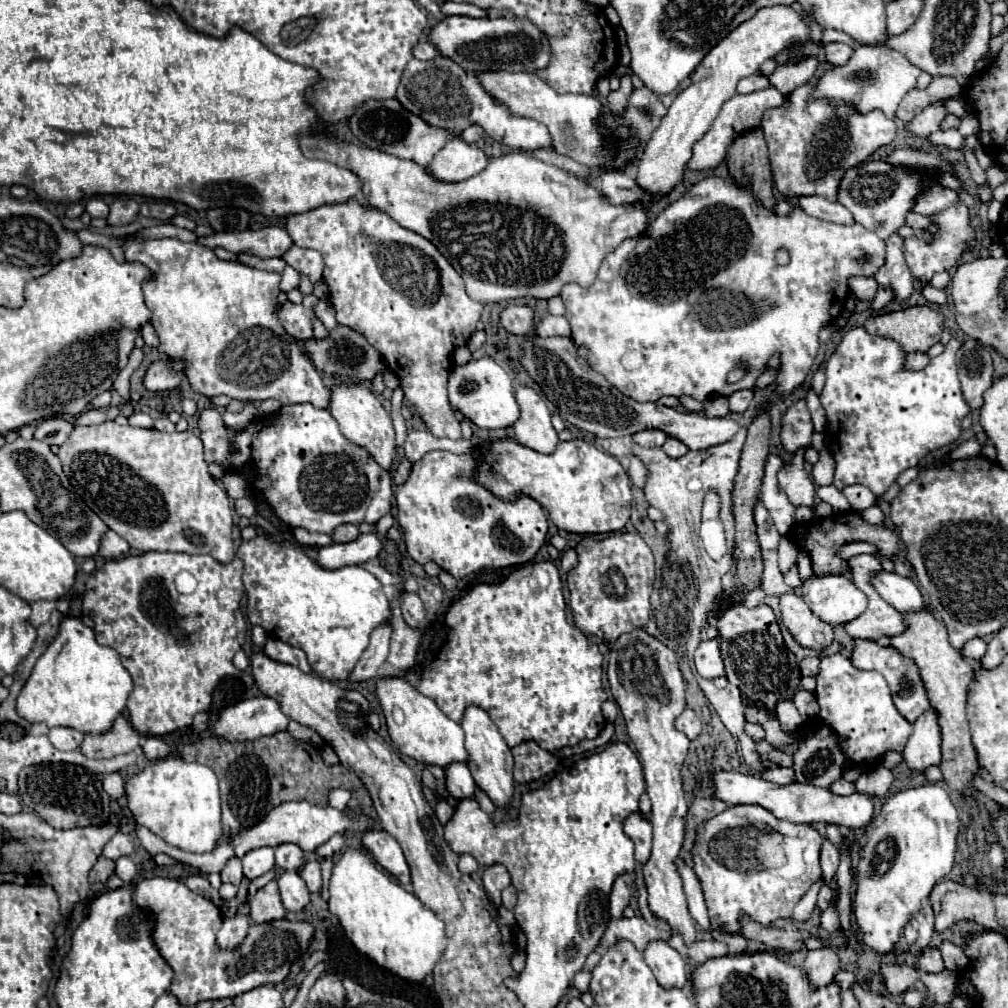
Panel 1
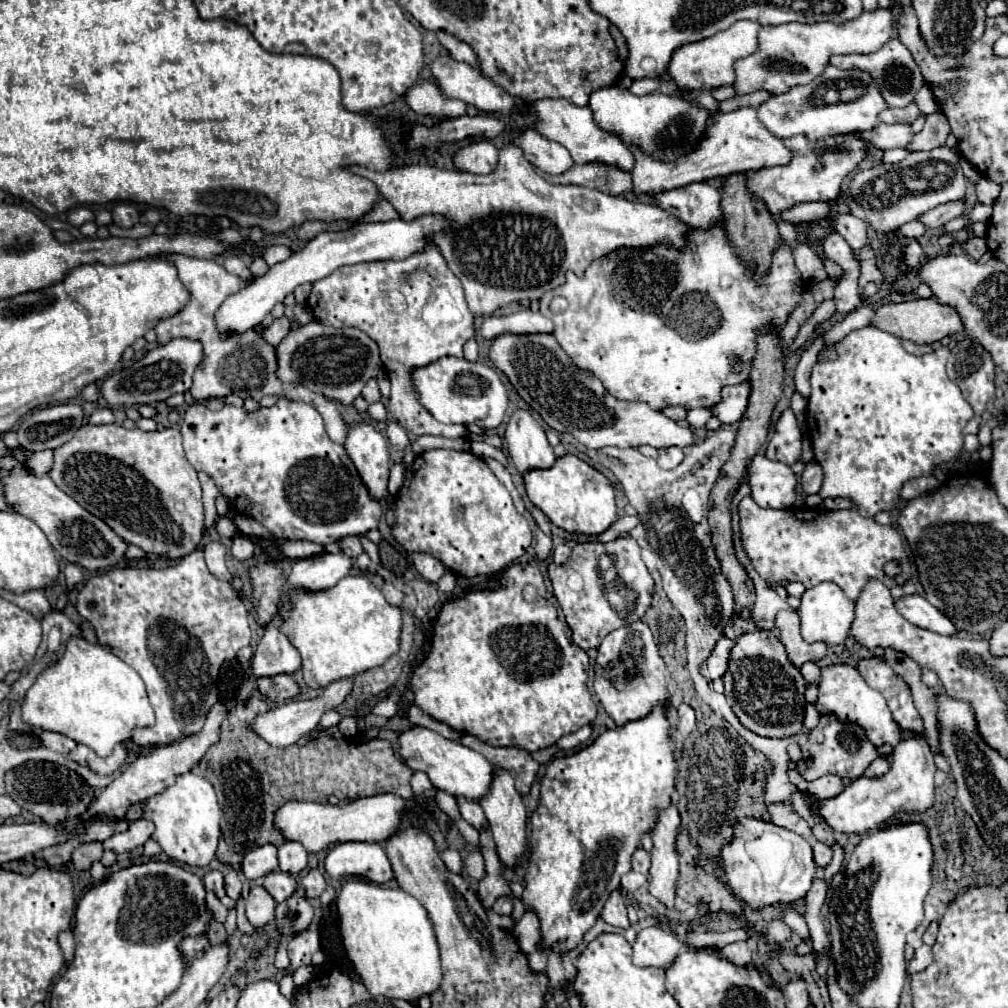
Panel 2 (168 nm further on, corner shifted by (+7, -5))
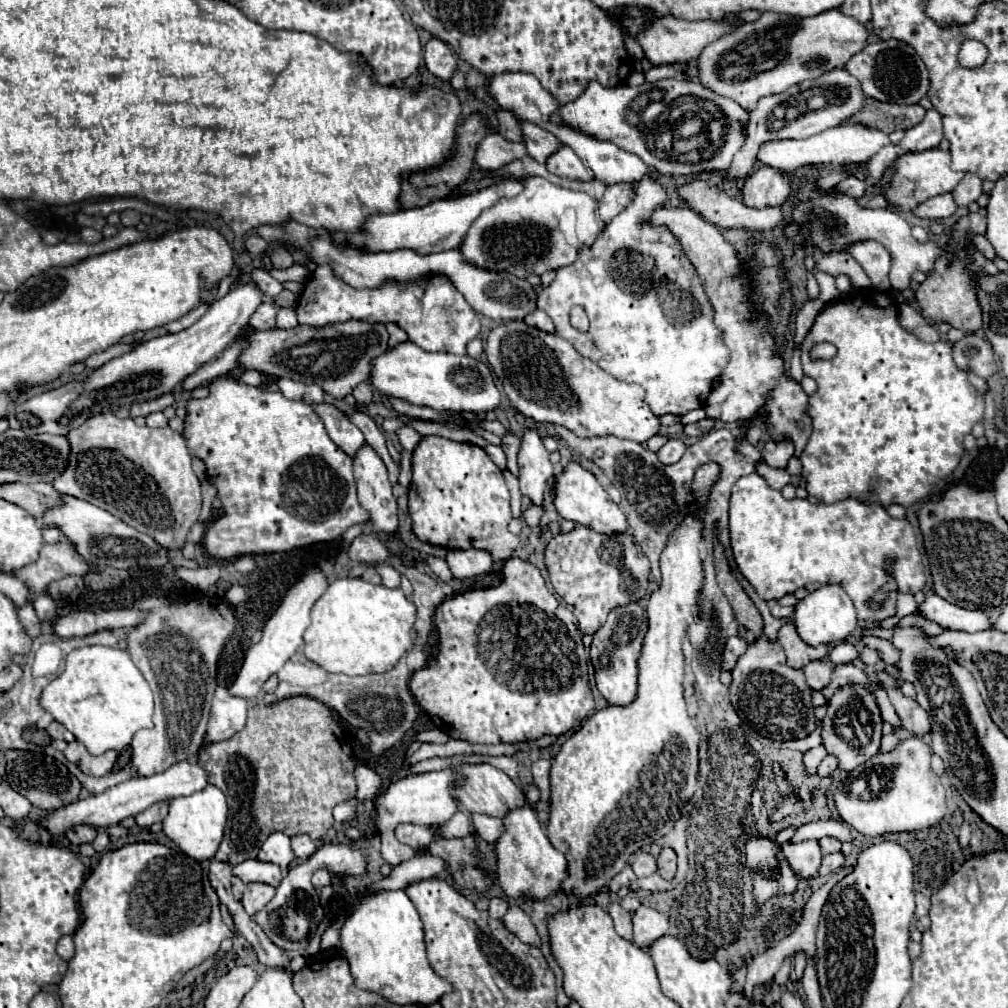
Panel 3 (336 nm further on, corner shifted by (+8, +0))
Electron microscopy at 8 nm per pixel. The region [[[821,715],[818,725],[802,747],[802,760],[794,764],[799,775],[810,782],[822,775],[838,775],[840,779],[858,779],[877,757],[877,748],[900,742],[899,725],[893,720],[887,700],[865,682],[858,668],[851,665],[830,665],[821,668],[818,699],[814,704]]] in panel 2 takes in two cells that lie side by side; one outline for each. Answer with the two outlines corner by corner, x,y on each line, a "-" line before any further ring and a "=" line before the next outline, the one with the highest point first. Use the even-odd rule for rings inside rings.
830,665
821,668
821,679
818,685
818,699
814,704
819,714
836,715
840,721
858,723
876,748
889,744
895,747
900,742
899,725
893,720
887,700
865,682
858,668
851,665
=
822,715
818,725
809,734
809,741
802,747
802,760
794,764
799,775
810,782
822,775
838,775
840,779
858,779
877,757
877,748
869,741
866,731
858,723
840,721
836,715

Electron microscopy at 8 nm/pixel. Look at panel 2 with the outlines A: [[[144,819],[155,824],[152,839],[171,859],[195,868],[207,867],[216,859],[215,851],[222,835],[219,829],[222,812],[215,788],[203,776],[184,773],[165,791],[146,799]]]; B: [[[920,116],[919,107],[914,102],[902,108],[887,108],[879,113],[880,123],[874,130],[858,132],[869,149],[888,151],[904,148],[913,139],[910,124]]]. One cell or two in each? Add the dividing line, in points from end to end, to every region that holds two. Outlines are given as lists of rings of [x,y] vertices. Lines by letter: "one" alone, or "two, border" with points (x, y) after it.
A: one
B: two, border (880, 122), (895, 123), (909, 124)

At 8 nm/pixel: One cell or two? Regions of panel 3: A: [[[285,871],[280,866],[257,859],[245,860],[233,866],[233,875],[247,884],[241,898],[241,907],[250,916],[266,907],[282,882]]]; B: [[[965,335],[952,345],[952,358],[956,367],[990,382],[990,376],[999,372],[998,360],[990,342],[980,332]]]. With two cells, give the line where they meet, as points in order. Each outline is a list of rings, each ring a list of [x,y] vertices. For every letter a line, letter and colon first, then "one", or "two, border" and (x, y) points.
A: two, border (247, 884), (249, 882), (262, 882), (275, 888)
B: one

